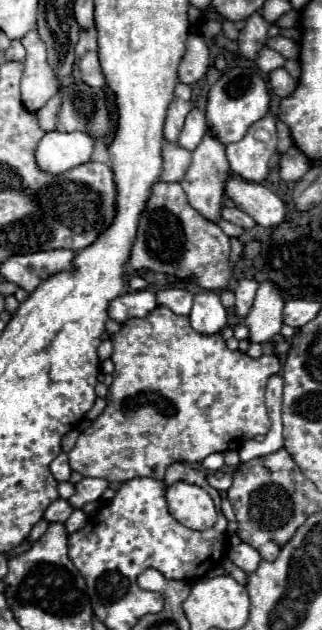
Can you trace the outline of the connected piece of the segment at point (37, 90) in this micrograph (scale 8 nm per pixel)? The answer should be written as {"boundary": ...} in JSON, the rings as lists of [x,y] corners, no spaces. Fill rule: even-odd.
{"boundary":[[[36,30],[22,38],[26,48],[24,76],[22,76],[22,102],[28,112],[38,112],[48,98],[58,92],[58,78],[46,60],[46,44],[40,40]]]}

